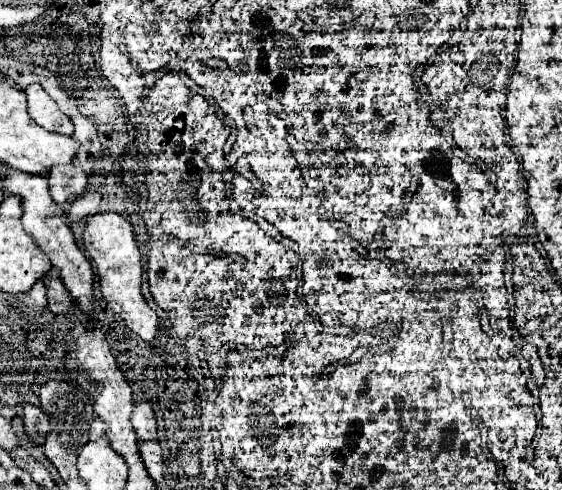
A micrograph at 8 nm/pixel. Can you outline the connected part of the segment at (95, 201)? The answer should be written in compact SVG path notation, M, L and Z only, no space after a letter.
M87 192L87 194L79 196L79 198L71 204L67 216L69 216L71 222L81 222L81 220L85 220L87 216L95 214L95 212L99 210L99 204L101 204L101 196L99 196L97 192Z

